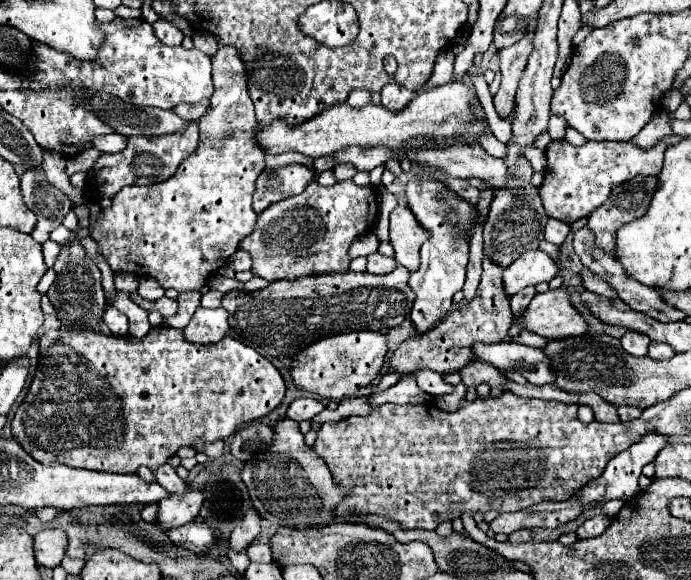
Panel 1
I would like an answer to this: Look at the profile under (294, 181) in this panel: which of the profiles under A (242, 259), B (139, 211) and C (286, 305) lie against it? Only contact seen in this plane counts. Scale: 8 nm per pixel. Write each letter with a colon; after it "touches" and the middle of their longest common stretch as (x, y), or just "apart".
A: apart
B: touches (254, 191)
C: apart

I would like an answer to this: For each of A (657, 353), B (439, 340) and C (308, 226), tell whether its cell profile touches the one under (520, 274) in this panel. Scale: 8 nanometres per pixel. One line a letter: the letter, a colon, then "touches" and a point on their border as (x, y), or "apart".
A: apart
B: touches (503, 284)
C: apart

